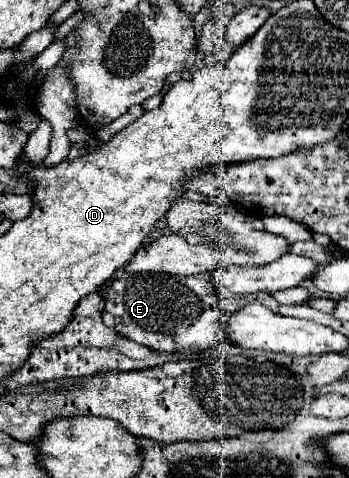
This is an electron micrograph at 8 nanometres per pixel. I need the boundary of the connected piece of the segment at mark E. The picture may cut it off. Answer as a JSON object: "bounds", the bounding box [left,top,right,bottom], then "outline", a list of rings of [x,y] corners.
{"bounds":[101,273,227,353],"outline":[[[141,273],[141,275],[131,275],[127,279],[115,279],[111,281],[111,285],[103,287],[101,293],[105,295],[105,311],[109,311],[115,317],[115,331],[155,351],[163,351],[163,353],[197,351],[197,349],[215,347],[219,341],[223,341],[223,325],[227,317],[219,307],[219,297],[211,285],[209,273],[201,273],[195,277]]]}

